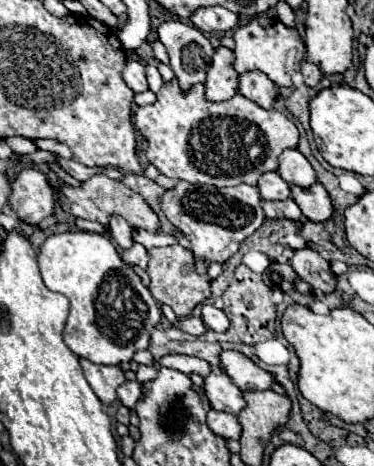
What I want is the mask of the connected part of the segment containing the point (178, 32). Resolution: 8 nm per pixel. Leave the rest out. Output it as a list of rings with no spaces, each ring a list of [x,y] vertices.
[[[179,20],[163,22],[157,32],[159,40],[169,52],[169,66],[175,72],[179,88],[187,92],[187,88],[205,82],[207,68],[211,66],[211,56],[215,54],[209,38],[205,38],[199,28]]]

